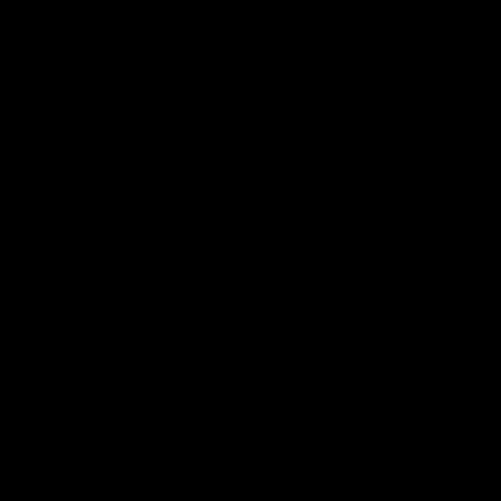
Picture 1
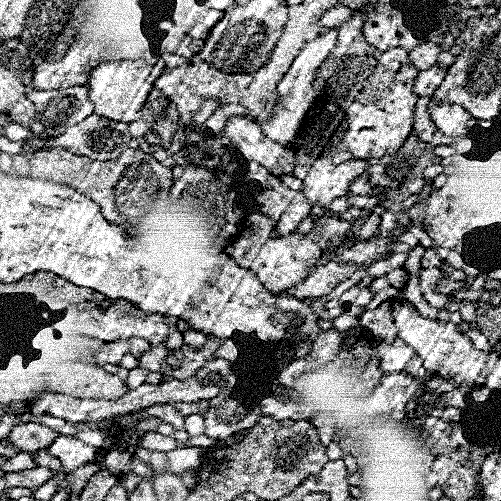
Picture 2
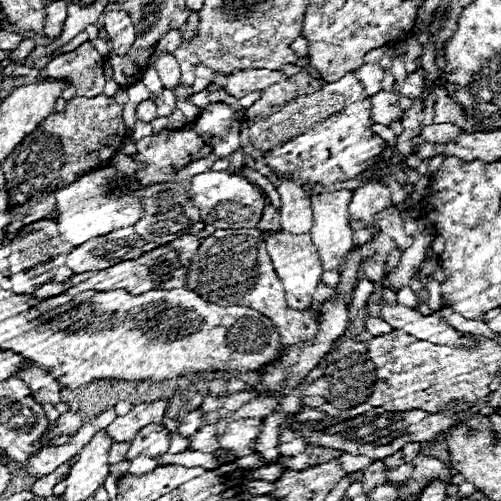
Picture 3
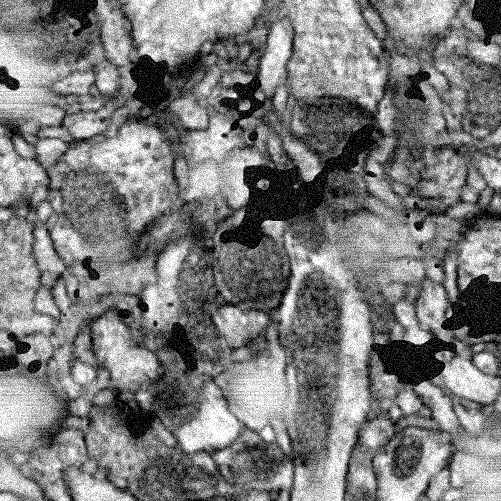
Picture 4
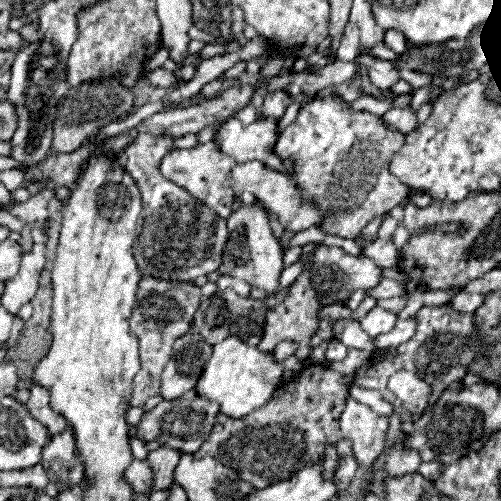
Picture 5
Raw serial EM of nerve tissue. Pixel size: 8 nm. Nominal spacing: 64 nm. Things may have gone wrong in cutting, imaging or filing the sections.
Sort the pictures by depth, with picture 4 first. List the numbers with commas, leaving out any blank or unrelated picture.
4, 3, 5, 2

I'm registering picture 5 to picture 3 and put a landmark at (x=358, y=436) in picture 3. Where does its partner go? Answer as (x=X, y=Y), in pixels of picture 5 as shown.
(x=31, y=92)

